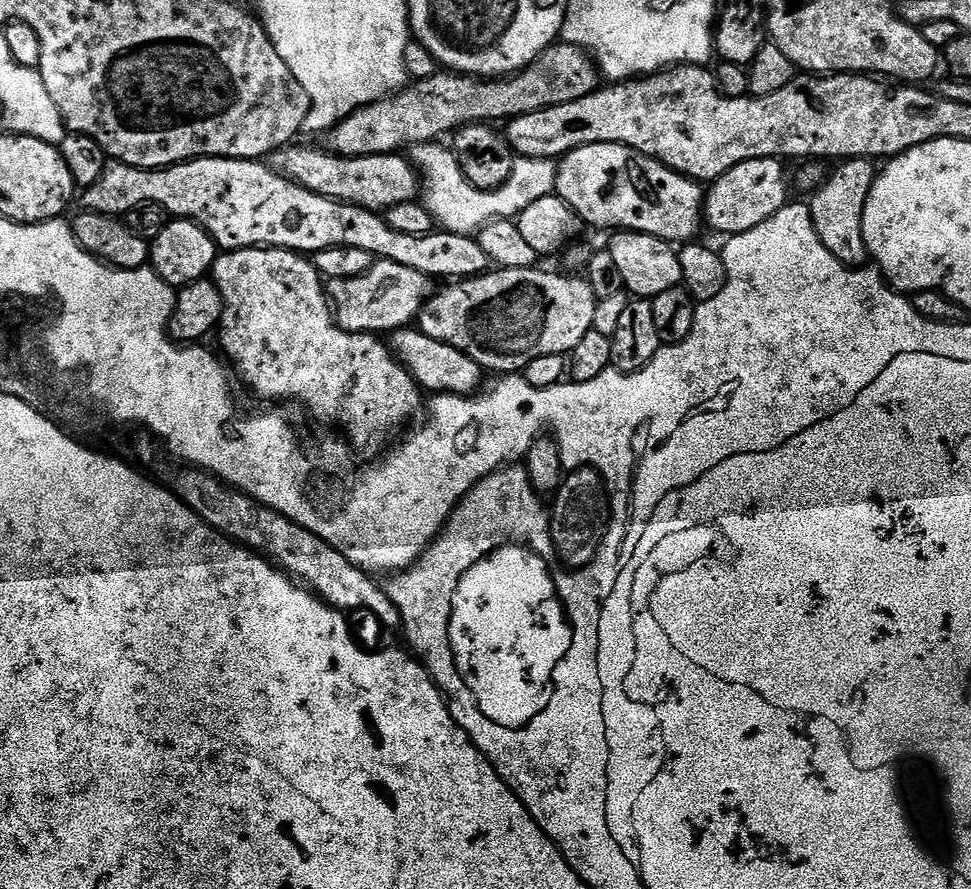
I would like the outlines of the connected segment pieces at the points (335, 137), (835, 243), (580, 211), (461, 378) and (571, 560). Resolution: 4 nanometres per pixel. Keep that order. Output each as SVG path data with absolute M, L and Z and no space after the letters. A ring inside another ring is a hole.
M557 42L538 57L529 68L503 78L477 78L459 74L437 74L430 80L421 80L415 86L409 86L395 94L389 94L383 100L375 100L365 108L354 110L344 120L339 120L335 128L327 133L327 147L338 156L386 156L399 153L400 148L411 149L417 144L431 144L439 141L440 136L447 137L456 129L468 124L492 124L501 120L507 122L522 114L534 114L538 110L546 110L554 106L562 106L570 102L578 102L578 98L586 98L597 91L602 76L598 65L589 53L573 44Z
M868 158L845 160L837 163L833 167L836 169L827 173L826 179L810 196L814 230L818 234L818 238L822 238L822 246L826 246L826 250L830 250L830 254L834 254L834 258L838 258L847 268L863 268L870 260L866 238L862 234L862 218L866 210L866 198L870 194L878 175L878 168L872 164L875 163Z
M587 144L575 148L559 161L555 191L580 216L585 225L607 230L631 230L645 232L659 240L669 242L692 242L696 231L702 228L702 205L704 192L701 185L687 176L671 172L654 158L644 156L621 144Z
M419 327L397 328L391 333L390 347L393 356L414 377L425 393L470 396L481 391L480 383L486 379L486 373L478 366L478 362L471 360L465 352L454 350L454 346L446 342L430 338Z
M577 468L565 475L564 483L554 497L550 508L550 537L556 543L556 552L569 564L569 569L586 567L598 556L598 545L605 539L604 523L608 520L608 496L604 493L604 480L595 468Z

